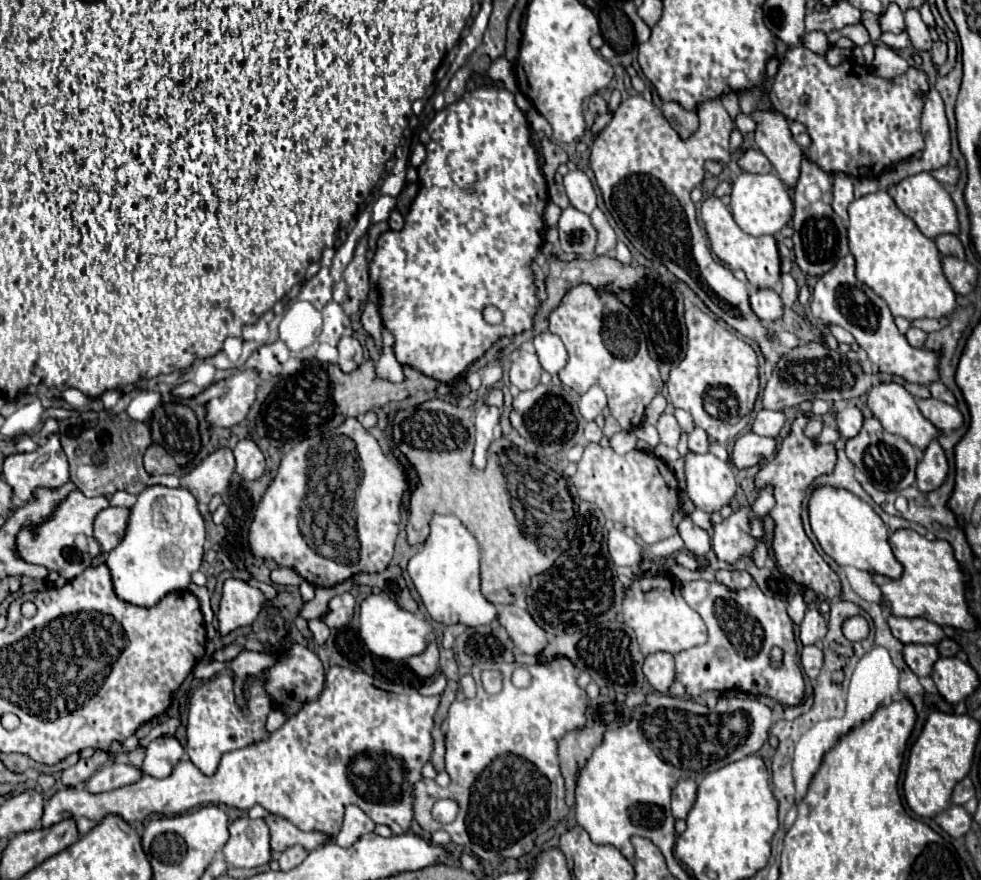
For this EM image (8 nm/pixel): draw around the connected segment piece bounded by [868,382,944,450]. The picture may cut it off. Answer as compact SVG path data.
M878 384L868 392L868 406L874 412L874 416L880 420L880 424L884 426L886 432L898 434L902 438L906 438L912 446L918 446L920 450L926 450L928 444L932 440L936 440L938 436L942 436L944 432L940 428L936 428L930 420L926 420L922 416L922 412L916 406L916 400L912 394L908 394L902 386L898 384Z

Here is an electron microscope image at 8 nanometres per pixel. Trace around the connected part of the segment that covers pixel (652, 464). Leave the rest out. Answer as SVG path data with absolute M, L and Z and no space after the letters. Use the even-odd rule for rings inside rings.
M586 444L572 484L582 500L598 504L608 520L634 528L646 544L656 544L676 532L672 528L672 514L680 508L678 482L666 462L650 452L632 450L620 456L612 448Z

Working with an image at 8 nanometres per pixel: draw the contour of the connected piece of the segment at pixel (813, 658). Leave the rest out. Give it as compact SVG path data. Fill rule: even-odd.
M804 646L802 654L800 654L800 662L802 662L802 668L804 668L806 676L810 680L814 680L822 670L824 654L822 654L822 650L818 646Z

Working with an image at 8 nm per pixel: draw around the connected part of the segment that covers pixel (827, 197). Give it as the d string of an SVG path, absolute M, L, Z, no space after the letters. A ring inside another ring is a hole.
M802 160L802 172L800 180L794 190L794 260L800 266L800 270L806 276L820 278L828 274L834 264L848 254L848 236L844 222L832 212L832 176L826 172L820 172L814 164L808 164L808 160Z

